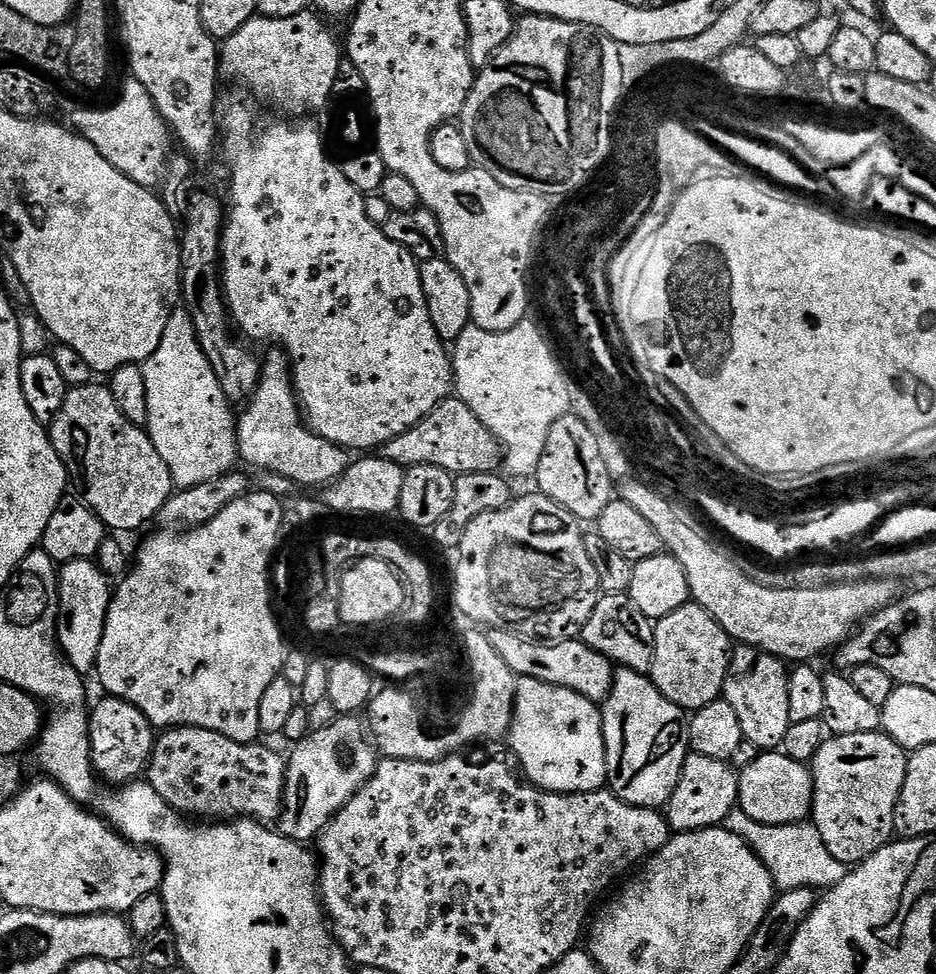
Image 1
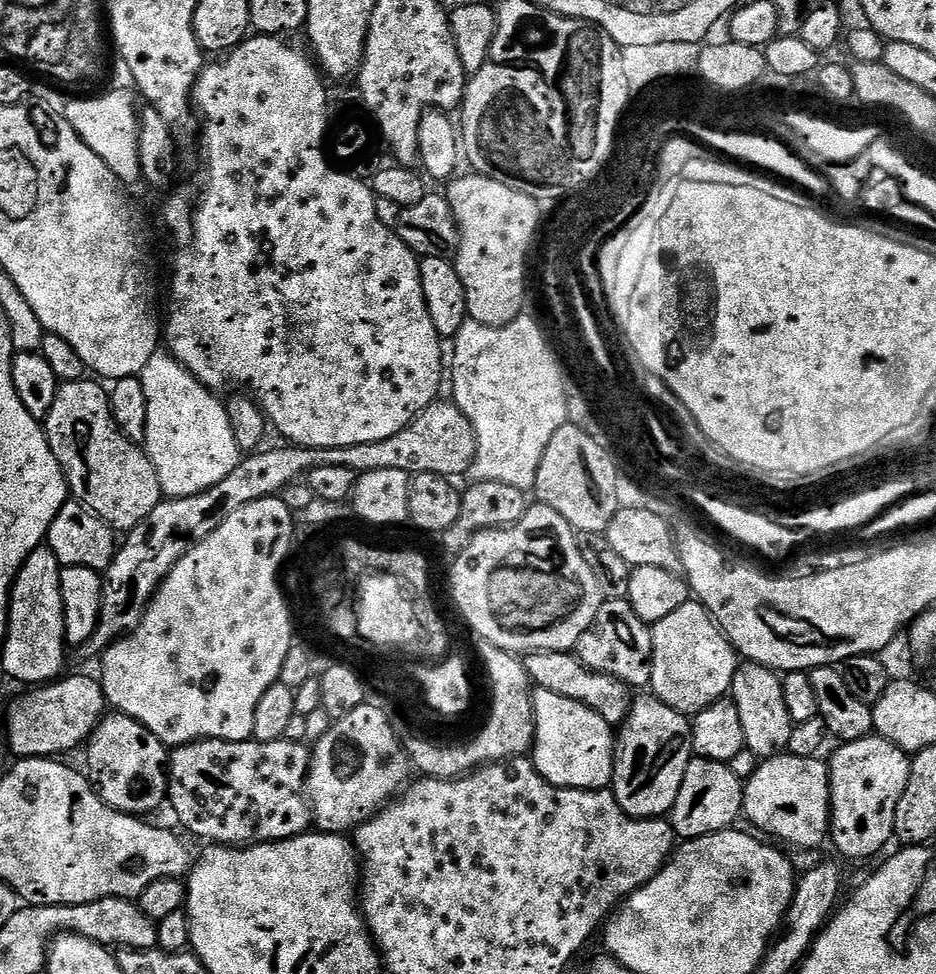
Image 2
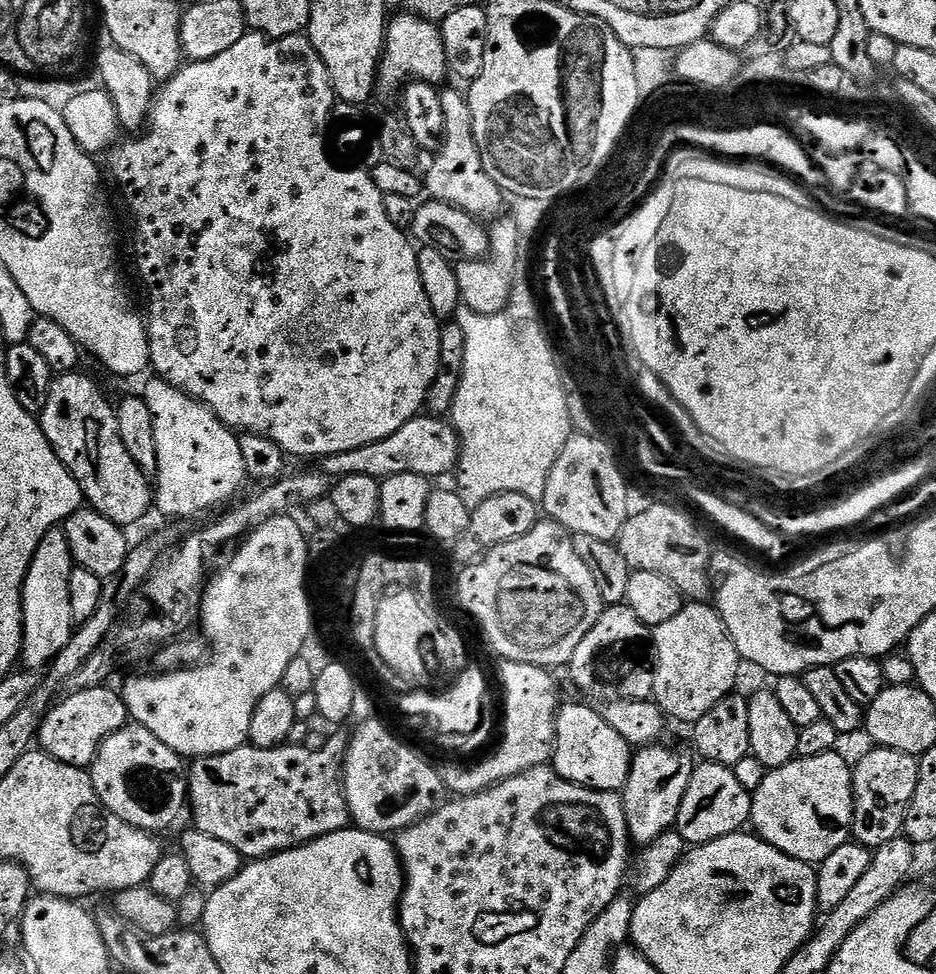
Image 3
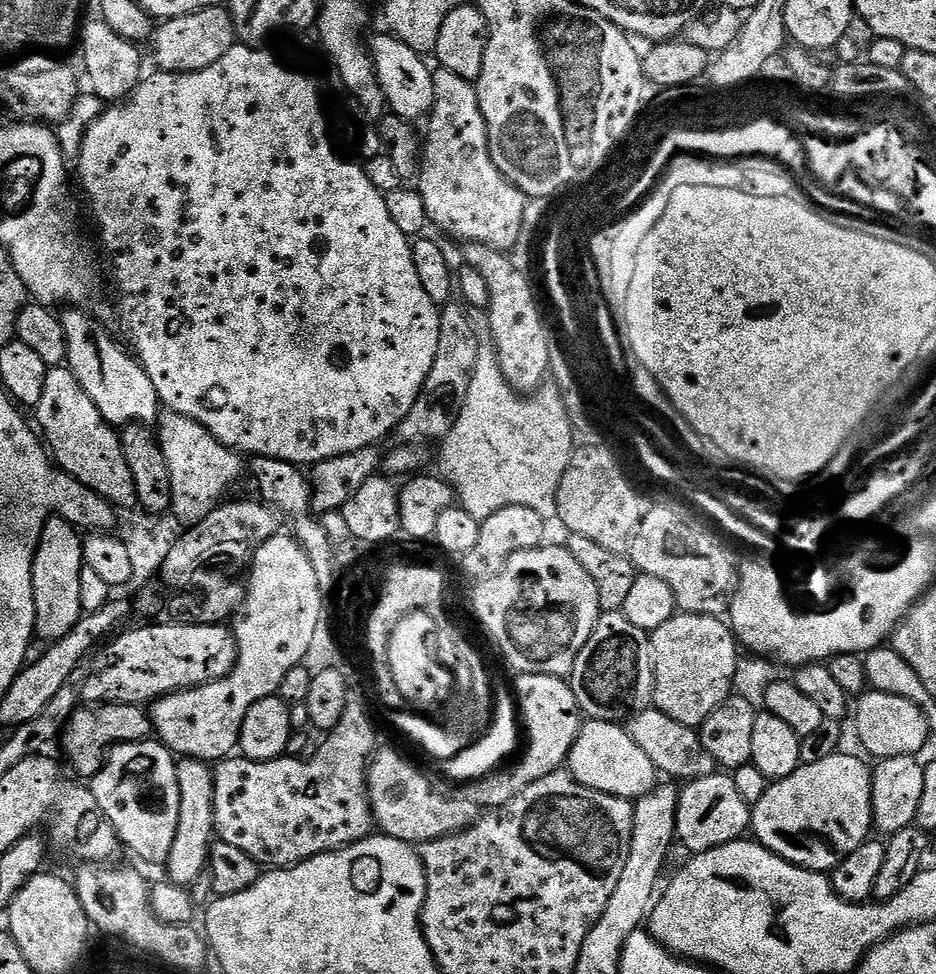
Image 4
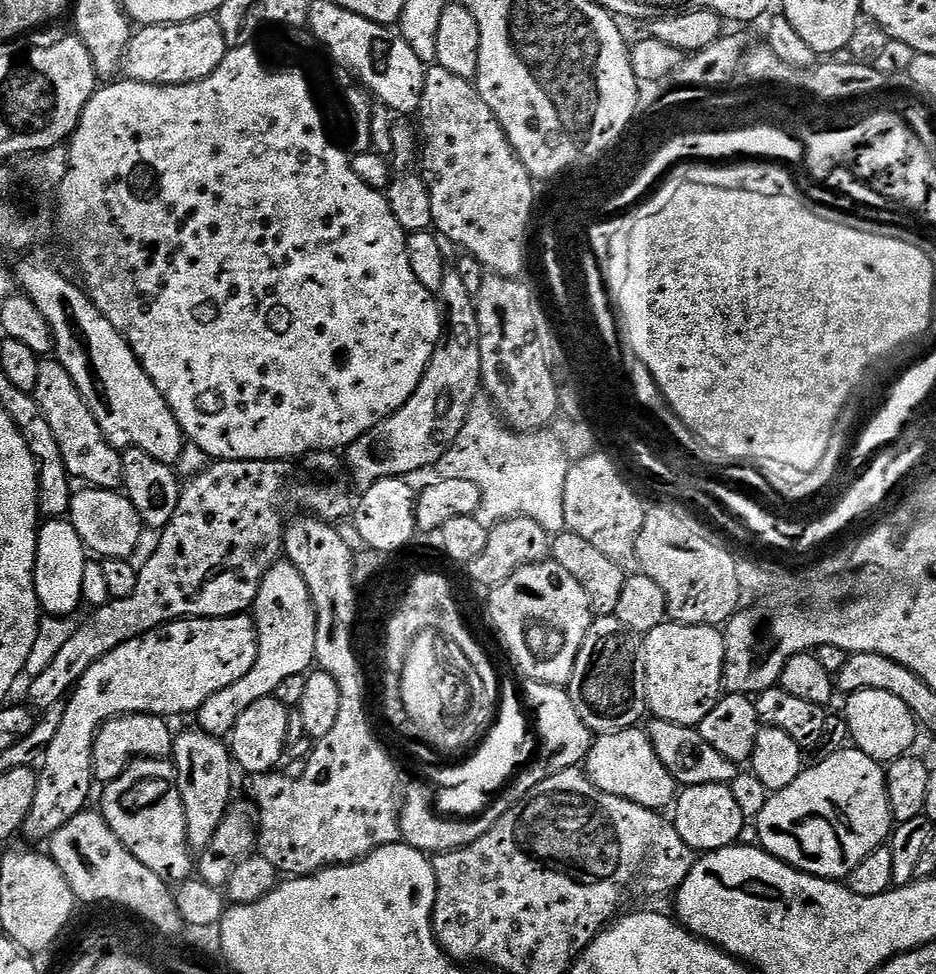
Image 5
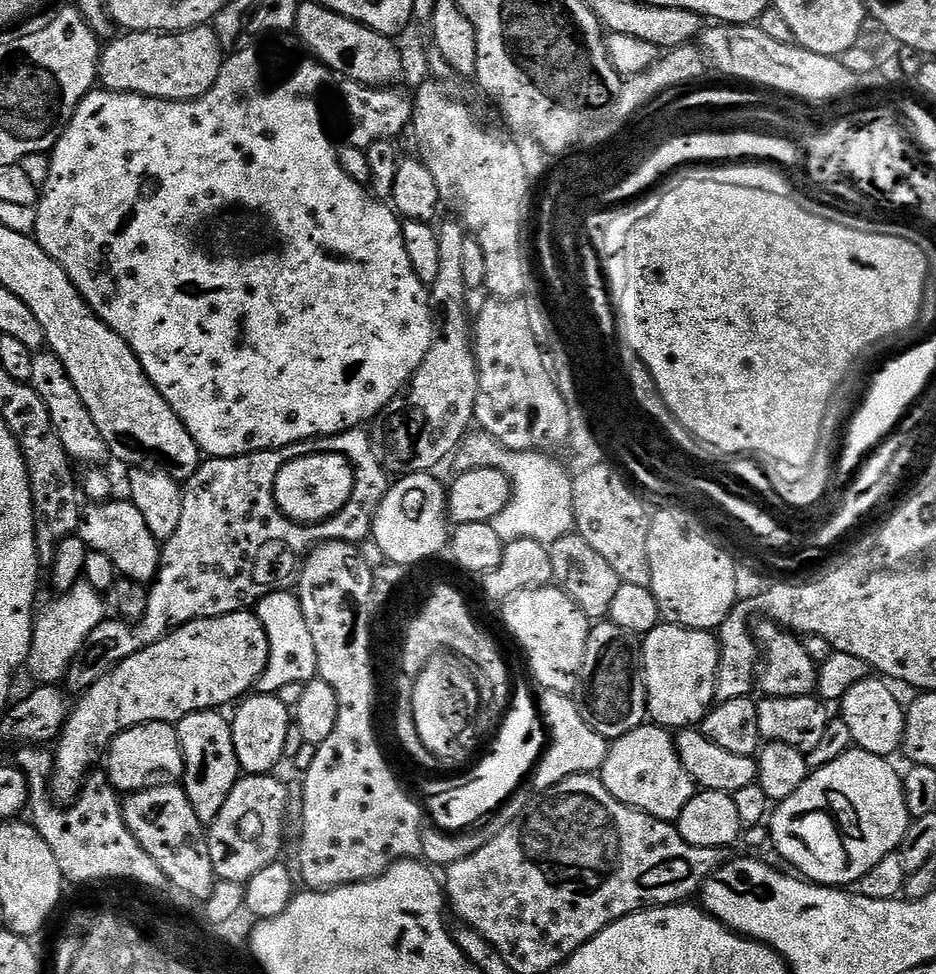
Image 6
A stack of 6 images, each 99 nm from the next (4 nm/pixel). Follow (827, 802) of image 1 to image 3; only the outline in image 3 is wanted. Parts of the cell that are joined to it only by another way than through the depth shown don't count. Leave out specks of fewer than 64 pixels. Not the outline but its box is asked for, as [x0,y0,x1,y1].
[851,746,918,850]

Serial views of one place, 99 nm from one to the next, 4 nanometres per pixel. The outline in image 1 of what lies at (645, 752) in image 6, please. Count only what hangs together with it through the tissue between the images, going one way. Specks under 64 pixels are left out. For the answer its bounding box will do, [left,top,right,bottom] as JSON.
[506,677,608,792]

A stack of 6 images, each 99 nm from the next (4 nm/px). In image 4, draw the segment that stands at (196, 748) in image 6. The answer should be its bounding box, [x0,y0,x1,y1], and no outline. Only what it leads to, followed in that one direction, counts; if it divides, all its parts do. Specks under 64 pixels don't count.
[166,758,214,889]

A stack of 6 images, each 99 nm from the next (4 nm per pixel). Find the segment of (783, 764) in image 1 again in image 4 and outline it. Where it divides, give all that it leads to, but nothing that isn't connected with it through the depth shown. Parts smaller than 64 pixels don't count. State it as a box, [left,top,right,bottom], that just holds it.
[750,752,874,874]

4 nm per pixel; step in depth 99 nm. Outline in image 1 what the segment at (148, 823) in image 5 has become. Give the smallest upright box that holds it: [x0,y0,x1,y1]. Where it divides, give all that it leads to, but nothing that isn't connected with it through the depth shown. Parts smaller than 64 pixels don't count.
[88,695,157,786]

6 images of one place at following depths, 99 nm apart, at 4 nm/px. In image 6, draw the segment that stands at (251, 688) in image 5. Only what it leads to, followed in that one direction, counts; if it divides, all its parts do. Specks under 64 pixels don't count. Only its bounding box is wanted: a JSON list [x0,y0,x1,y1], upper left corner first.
[258,590,317,694]

